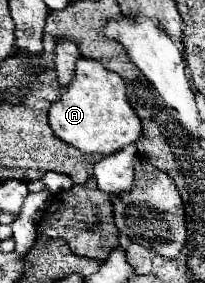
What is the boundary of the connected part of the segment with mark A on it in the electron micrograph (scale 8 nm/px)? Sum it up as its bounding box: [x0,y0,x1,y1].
[49,59,141,155]

